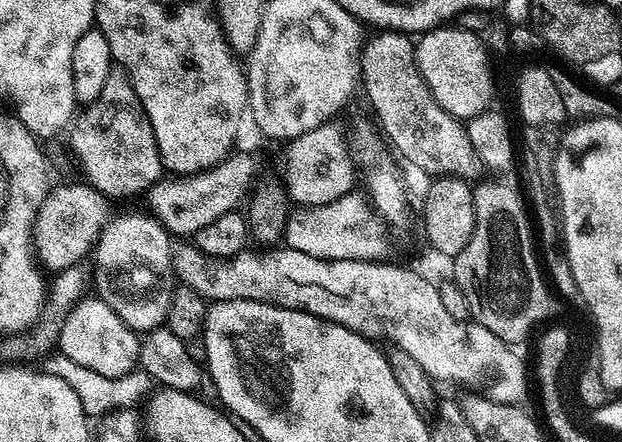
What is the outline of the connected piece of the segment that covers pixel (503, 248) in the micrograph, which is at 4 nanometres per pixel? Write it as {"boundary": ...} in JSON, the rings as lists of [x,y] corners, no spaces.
{"boundary":[[[510,178],[490,179],[494,180],[479,179],[477,181],[479,184],[473,185],[476,226],[472,230],[472,238],[468,238],[468,246],[464,246],[464,250],[460,250],[460,254],[453,257],[454,273],[452,273],[452,279],[460,286],[464,298],[468,302],[473,323],[492,330],[492,334],[496,334],[496,338],[505,340],[507,344],[518,346],[518,343],[541,320],[546,320],[550,316],[550,292],[546,289],[548,280],[544,275],[539,253],[536,251],[532,216],[528,211],[523,189],[521,187],[518,189],[512,181],[506,180]]]}

